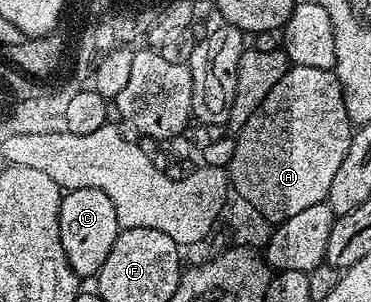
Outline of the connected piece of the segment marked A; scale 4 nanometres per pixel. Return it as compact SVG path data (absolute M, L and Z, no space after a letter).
M290 66L236 134L235 153L227 168L230 186L270 222L285 222L328 198L336 170L350 147L352 132L353 124L346 111L336 72L331 69Z

